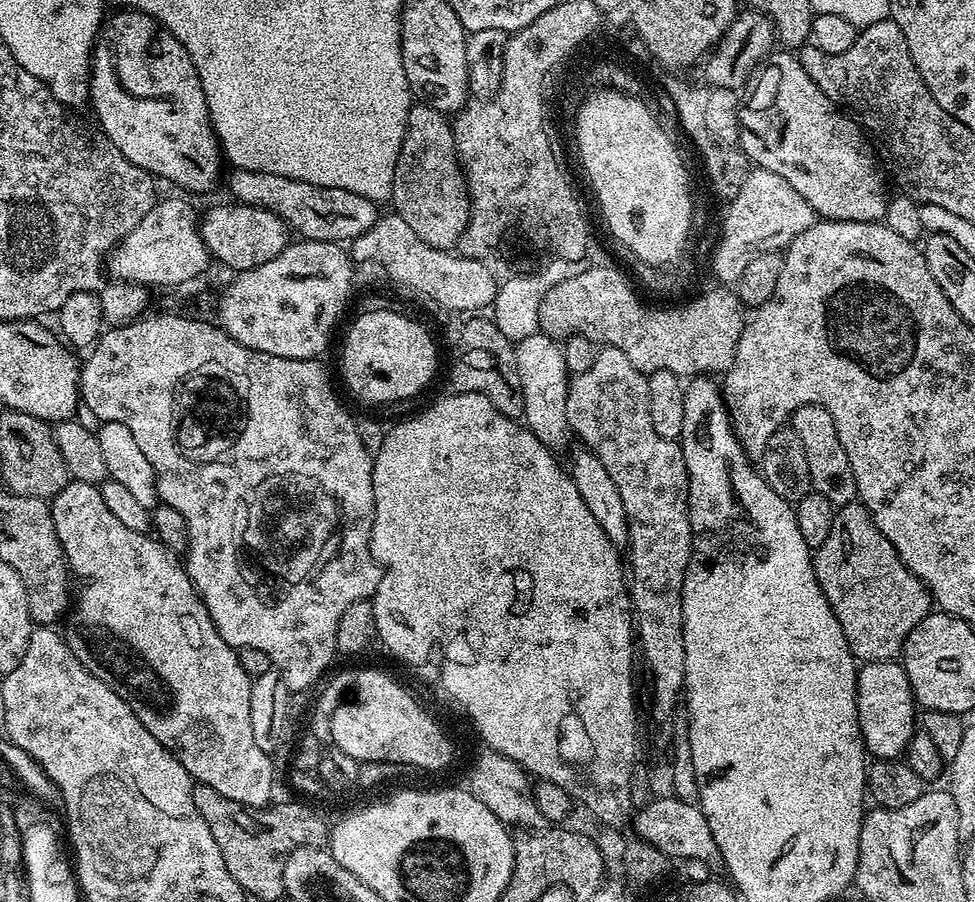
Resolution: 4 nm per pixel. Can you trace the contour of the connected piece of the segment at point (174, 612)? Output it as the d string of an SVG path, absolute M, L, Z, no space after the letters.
M72 480L58 495L52 497L50 503L54 530L64 551L64 559L68 562L71 575L75 579L76 576L80 579L80 593L77 596L75 593L74 607L70 612L72 625L62 632L74 658L78 658L78 662L82 662L82 666L90 674L94 674L94 678L102 678L102 682L109 684L118 695L128 701L130 710L138 714L138 722L142 722L142 726L146 726L146 730L150 730L150 734L154 734L154 738L158 738L158 742L162 742L162 746L166 746L166 750L170 750L178 758L178 762L182 762L182 766L186 766L195 783L210 786L218 790L222 798L234 798L234 802L242 802L248 808L265 807L273 799L271 798L273 757L261 750L258 741L254 738L254 729L250 727L250 690L253 677L248 676L246 670L242 670L237 649L230 647L222 638L222 634L218 634L202 598L197 594L196 587L188 577L188 569L182 563L181 557L171 552L165 544L161 544L155 535L130 530L130 526L114 518L114 514L106 507L106 502L102 502L102 494L95 484Z

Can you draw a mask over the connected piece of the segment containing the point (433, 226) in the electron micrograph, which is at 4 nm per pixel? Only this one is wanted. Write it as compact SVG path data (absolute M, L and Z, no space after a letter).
M423 102L413 103L406 118L406 134L402 138L402 150L398 154L398 162L394 166L394 182L390 204L393 204L395 215L401 216L426 242L435 248L451 249L468 231L468 217L472 211L472 202L468 198L468 181L464 178L464 169L460 166L460 158L456 155L456 143L452 133L449 117L437 108Z

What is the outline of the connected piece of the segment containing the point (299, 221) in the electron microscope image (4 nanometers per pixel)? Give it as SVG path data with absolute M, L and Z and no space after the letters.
M241 168L227 173L228 192L237 204L249 204L251 208L270 210L270 214L278 214L297 237L305 240L325 240L331 244L351 242L358 239L366 230L375 226L382 212L378 210L377 201L362 198L362 194L354 194L341 188L314 186L305 180L282 178L280 174L262 174Z

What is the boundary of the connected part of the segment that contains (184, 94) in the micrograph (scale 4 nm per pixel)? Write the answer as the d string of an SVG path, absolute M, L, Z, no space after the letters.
M116 10L113 16L111 13L105 19L92 50L90 108L96 111L99 131L115 148L122 150L134 166L146 170L153 178L169 180L185 188L180 189L185 193L208 192L219 180L221 183L220 139L212 129L210 110L206 106L206 94L202 90L198 70L194 62L190 62L190 54L186 54L182 42L178 42L178 38L174 38L174 34L165 30L153 16L145 12Z

